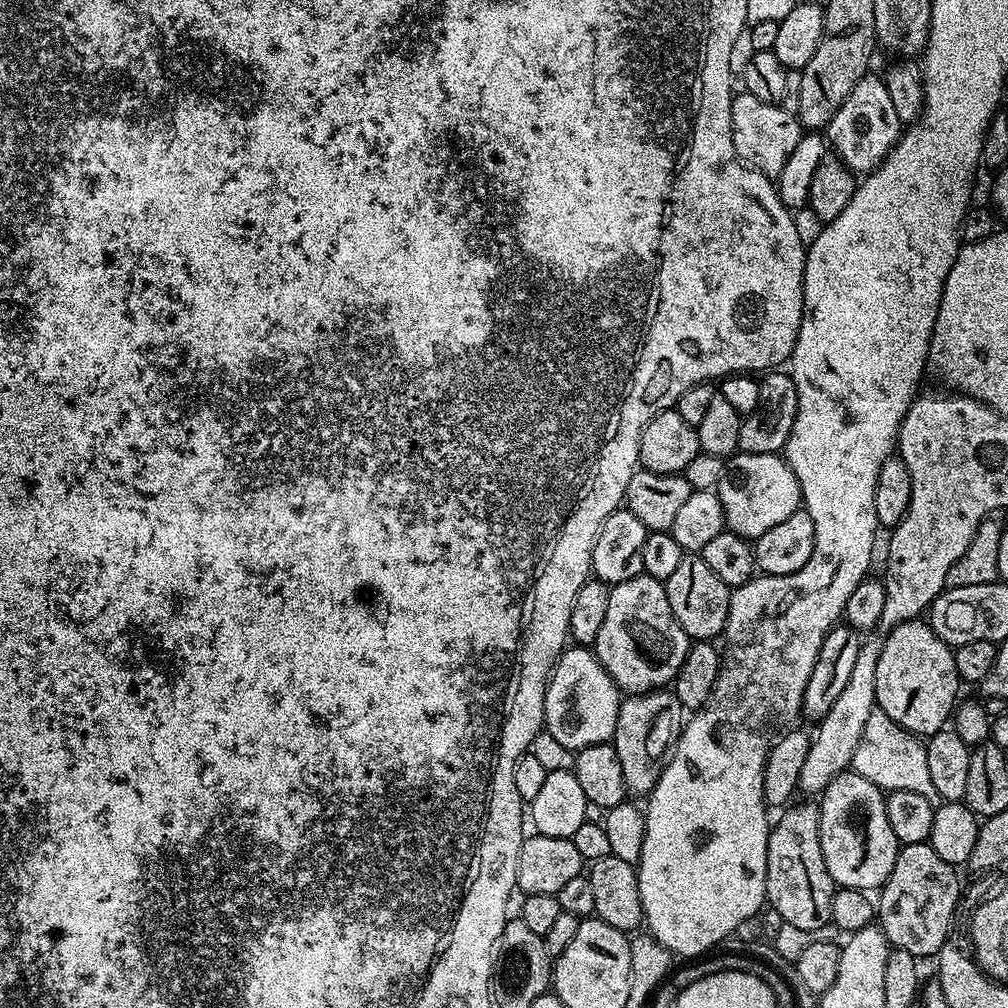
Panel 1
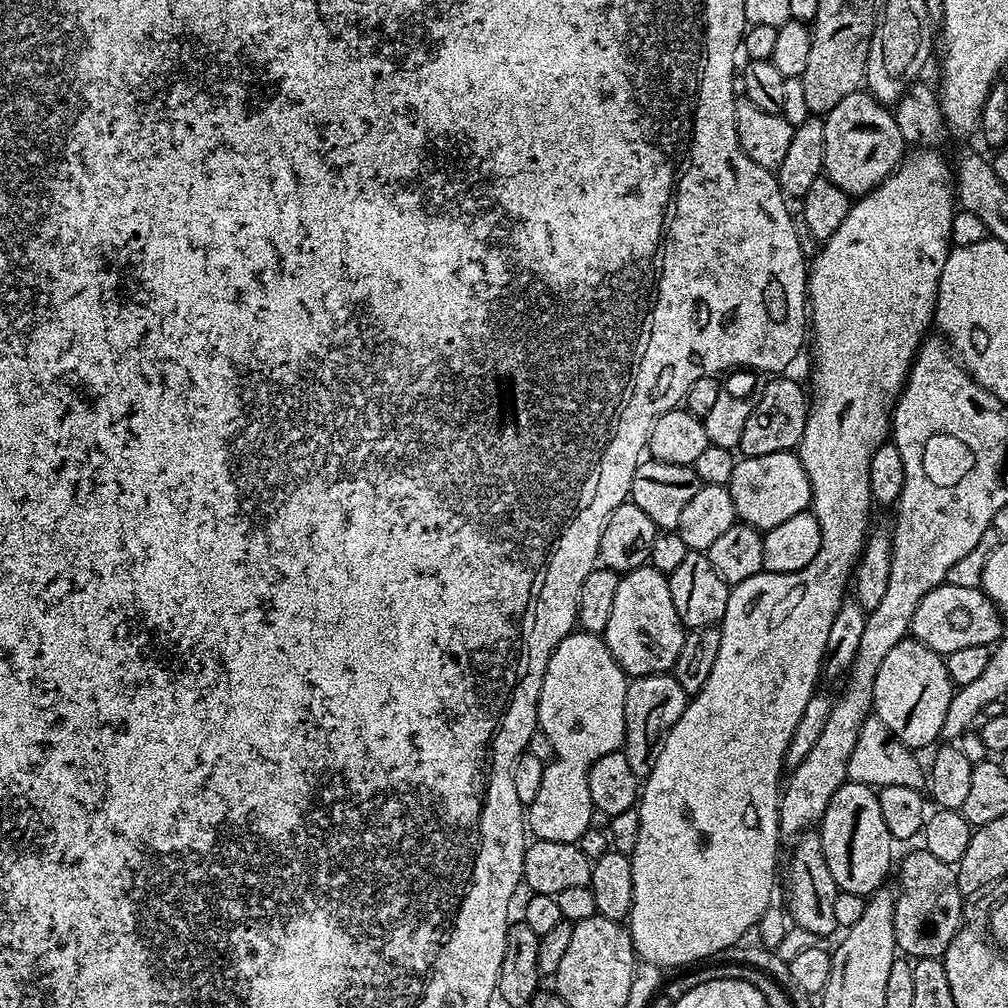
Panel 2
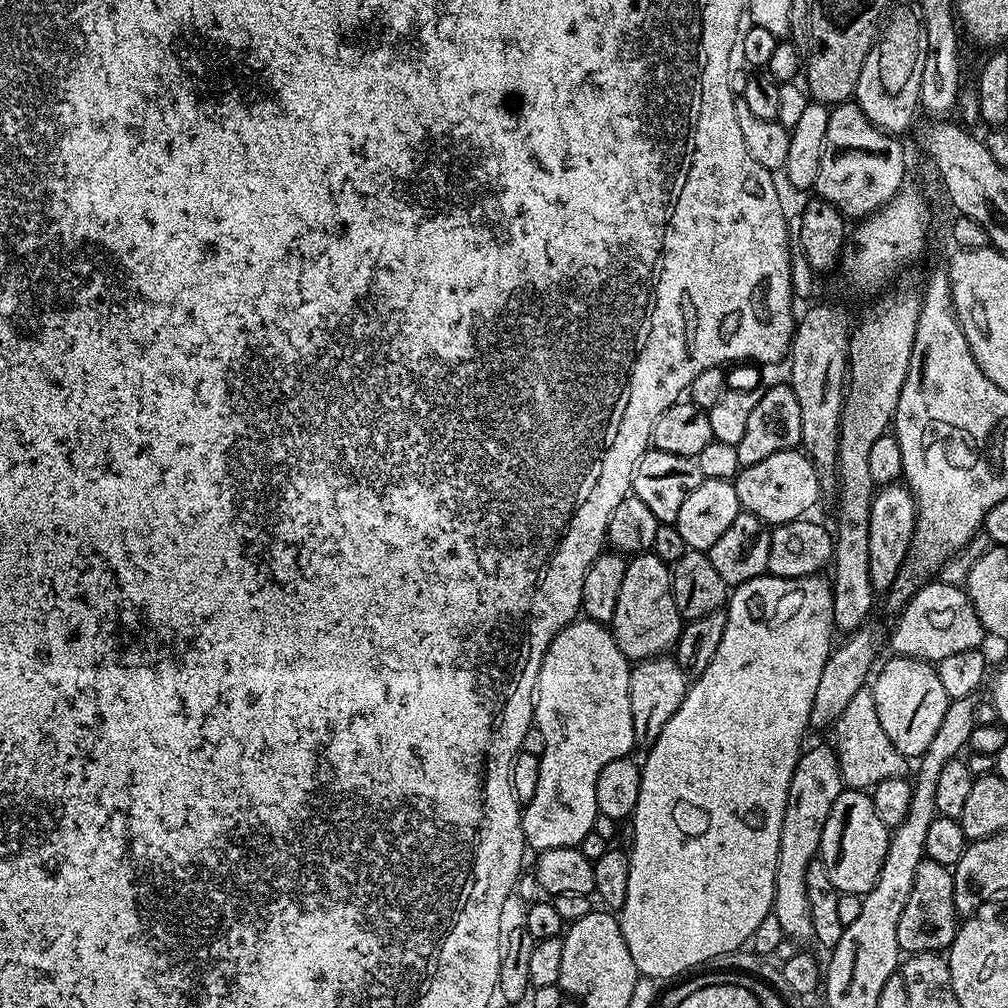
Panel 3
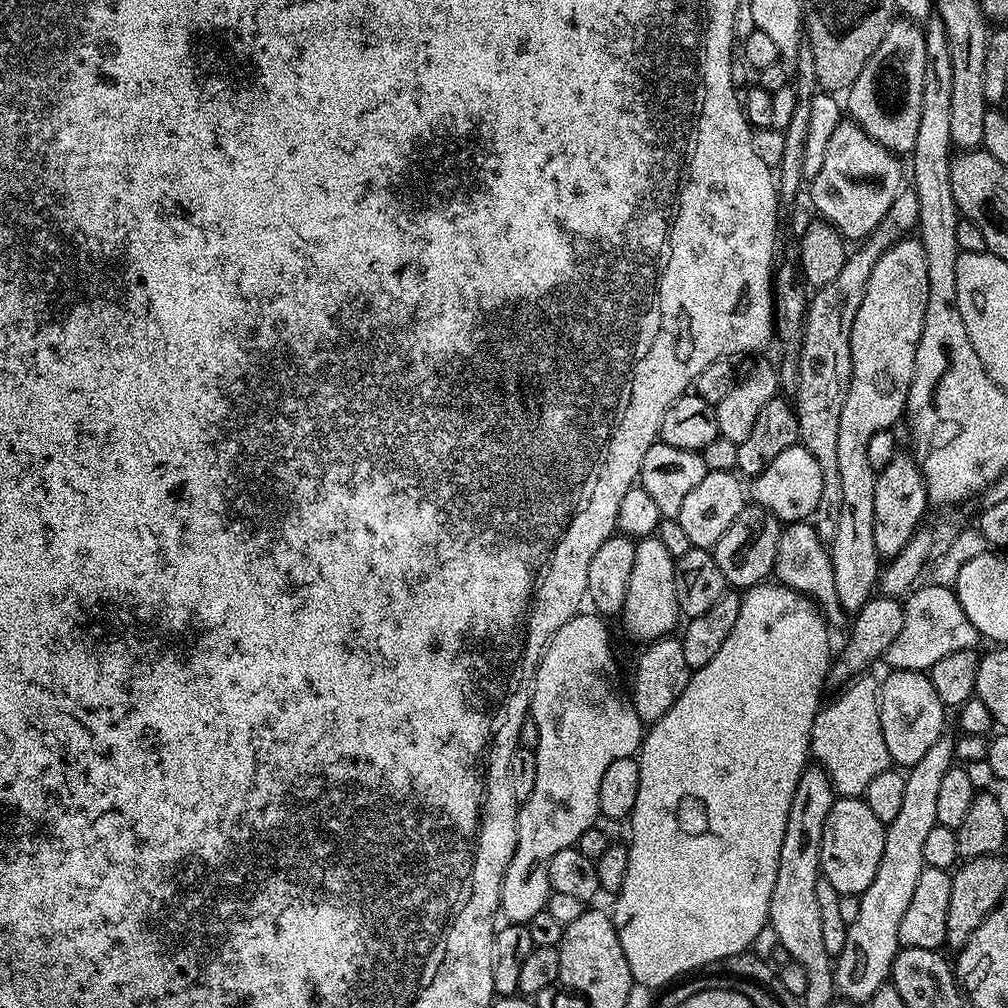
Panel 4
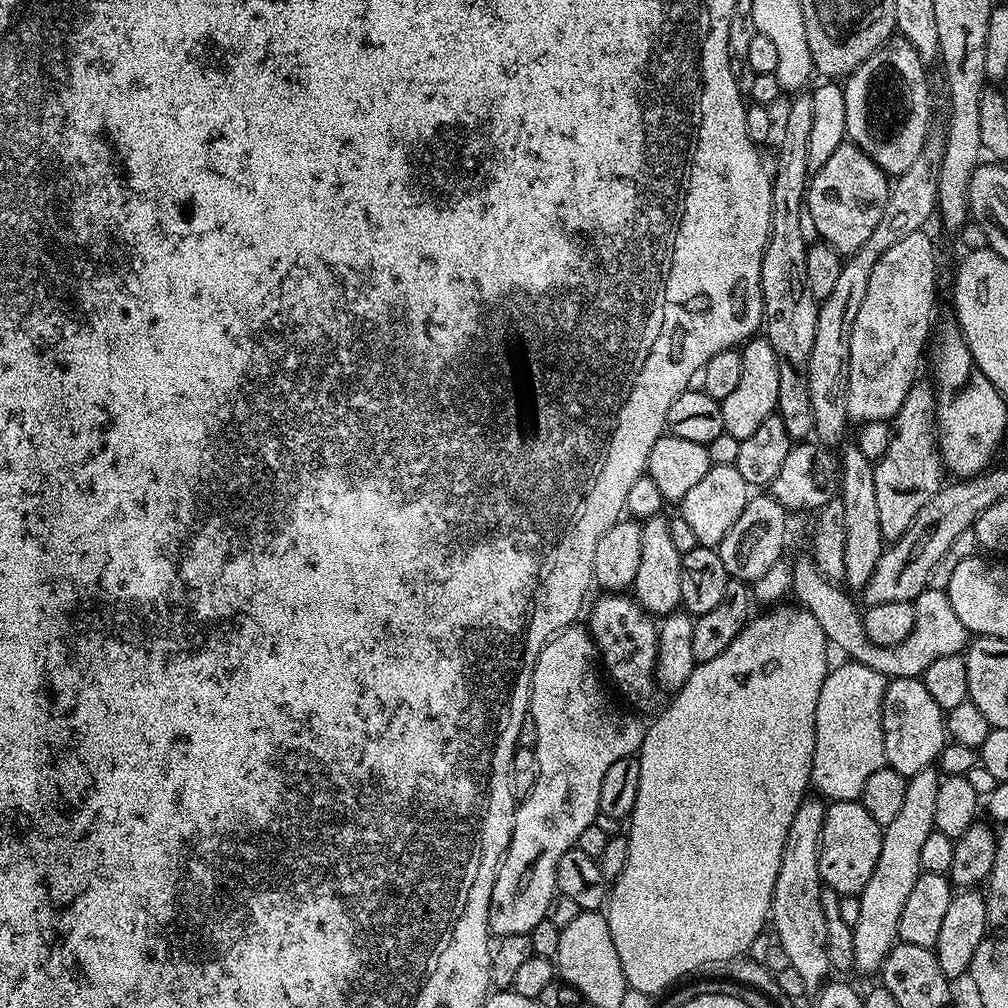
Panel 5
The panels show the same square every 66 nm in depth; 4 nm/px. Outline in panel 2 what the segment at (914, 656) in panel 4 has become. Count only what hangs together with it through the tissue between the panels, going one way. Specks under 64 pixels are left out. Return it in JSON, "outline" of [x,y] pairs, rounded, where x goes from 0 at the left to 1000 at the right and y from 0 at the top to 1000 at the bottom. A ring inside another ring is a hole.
{"outline":[[[938,577],[923,585],[923,589],[911,597],[903,627],[908,634],[934,649],[954,645],[957,641],[984,641],[998,627],[992,610],[993,604],[971,582],[959,584]]]}

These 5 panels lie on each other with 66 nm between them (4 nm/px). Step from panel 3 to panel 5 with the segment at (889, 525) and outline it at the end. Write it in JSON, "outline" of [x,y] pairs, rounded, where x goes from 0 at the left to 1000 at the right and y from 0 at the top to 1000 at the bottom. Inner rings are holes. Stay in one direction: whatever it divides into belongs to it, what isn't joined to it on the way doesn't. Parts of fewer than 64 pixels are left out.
{"outline":[[[924,380],[906,381],[903,391],[899,391],[899,399],[889,408],[884,418],[885,434],[883,442],[879,442],[879,450],[867,460],[867,490],[871,490],[871,522],[875,526],[878,537],[891,537],[907,518],[908,512],[935,483],[936,472],[938,472],[937,457],[933,454],[933,442],[930,430],[927,428],[929,420],[929,390]]]}

